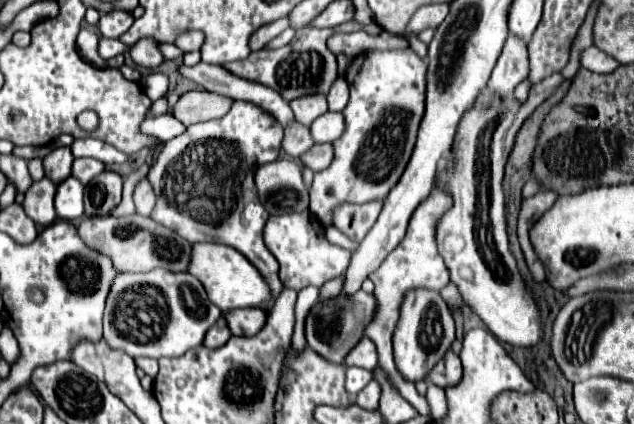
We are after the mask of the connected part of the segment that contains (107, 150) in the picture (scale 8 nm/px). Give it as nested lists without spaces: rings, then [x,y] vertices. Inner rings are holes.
[[[88,137],[88,139],[76,139],[70,149],[72,149],[74,157],[100,159],[106,165],[114,165],[114,163],[118,165],[118,163],[124,163],[128,159],[126,153],[114,149],[112,145],[108,145],[108,143],[100,141],[100,139],[92,139],[92,137]]]

